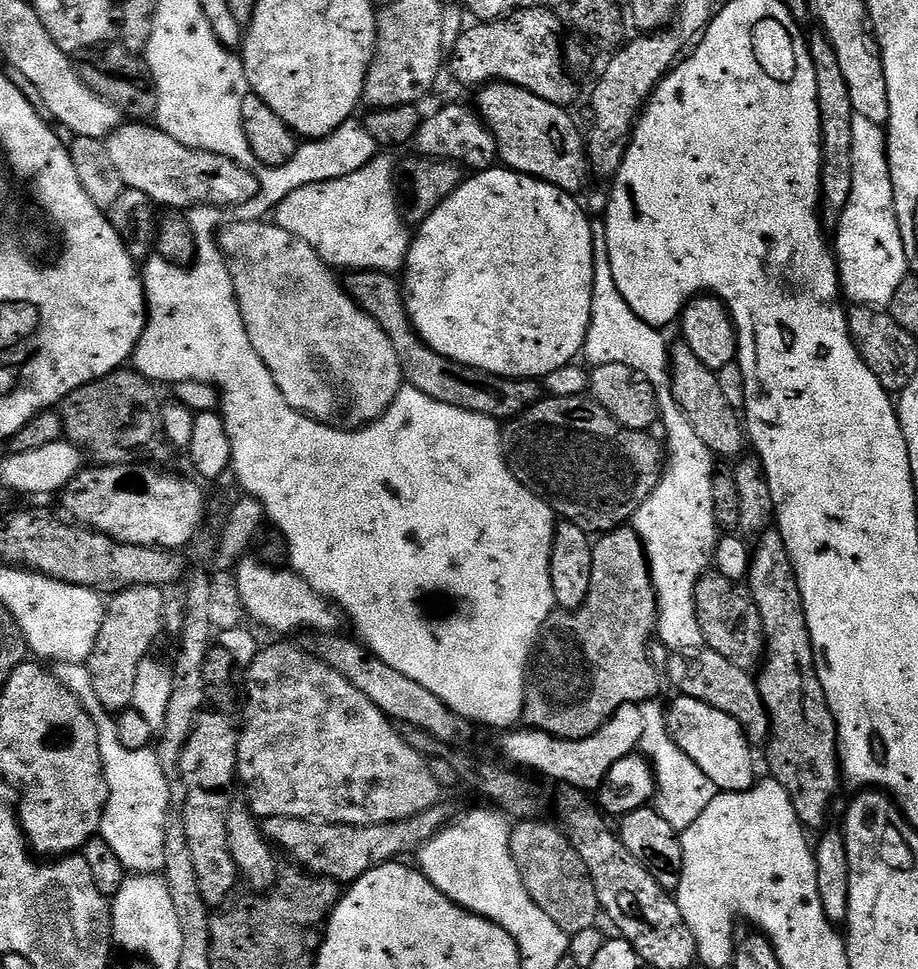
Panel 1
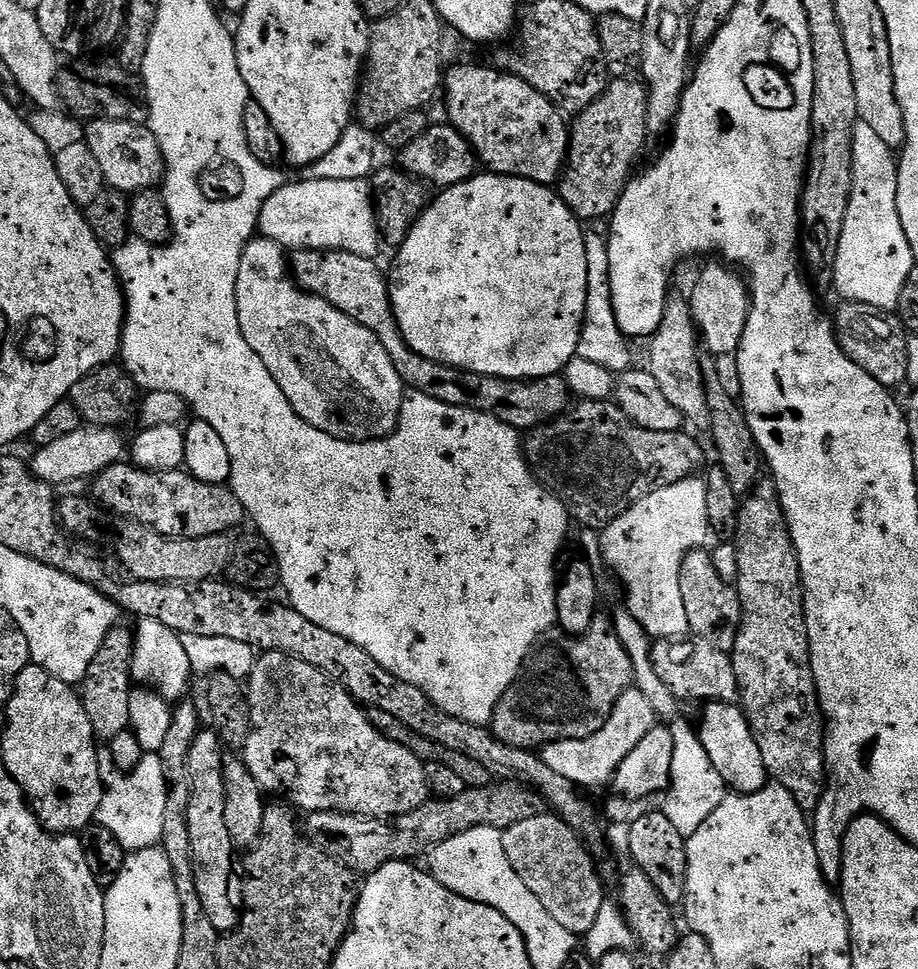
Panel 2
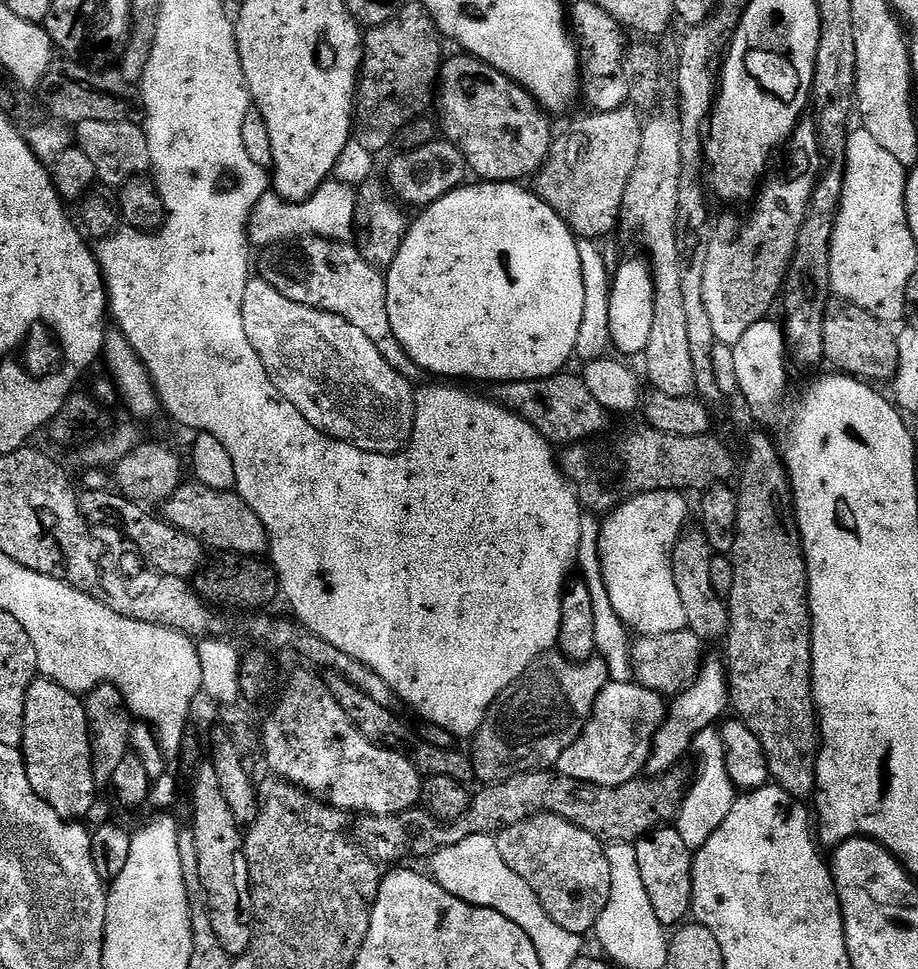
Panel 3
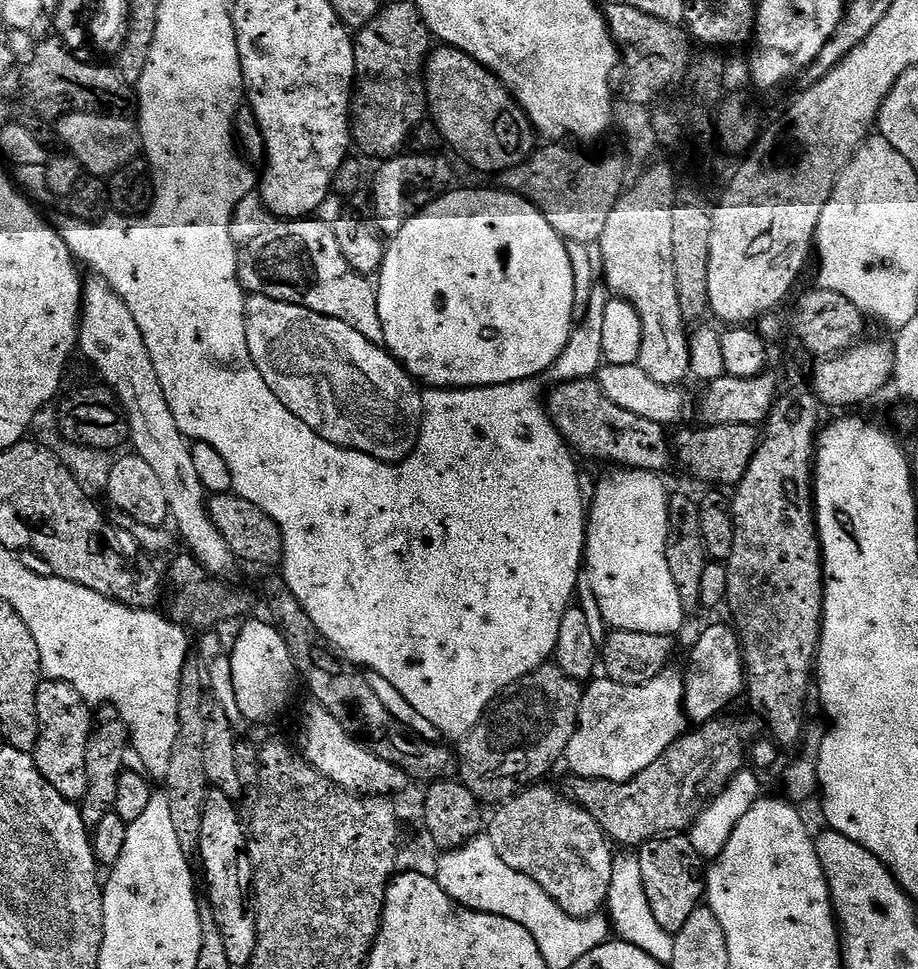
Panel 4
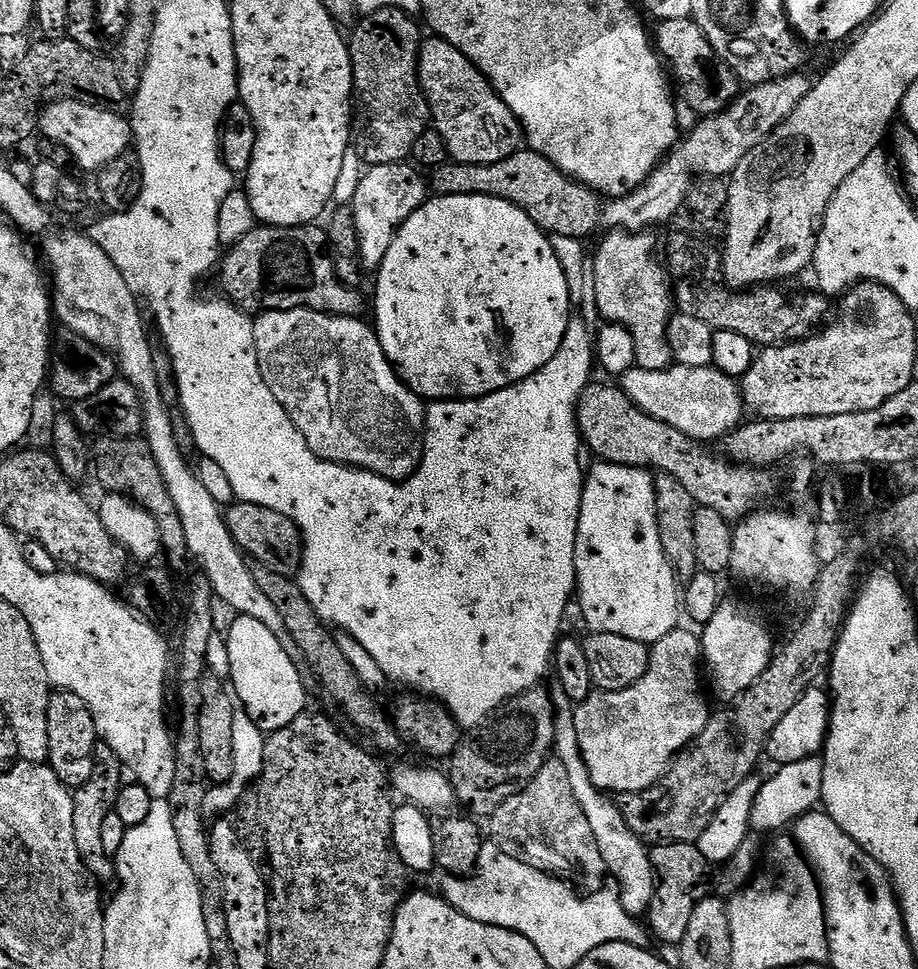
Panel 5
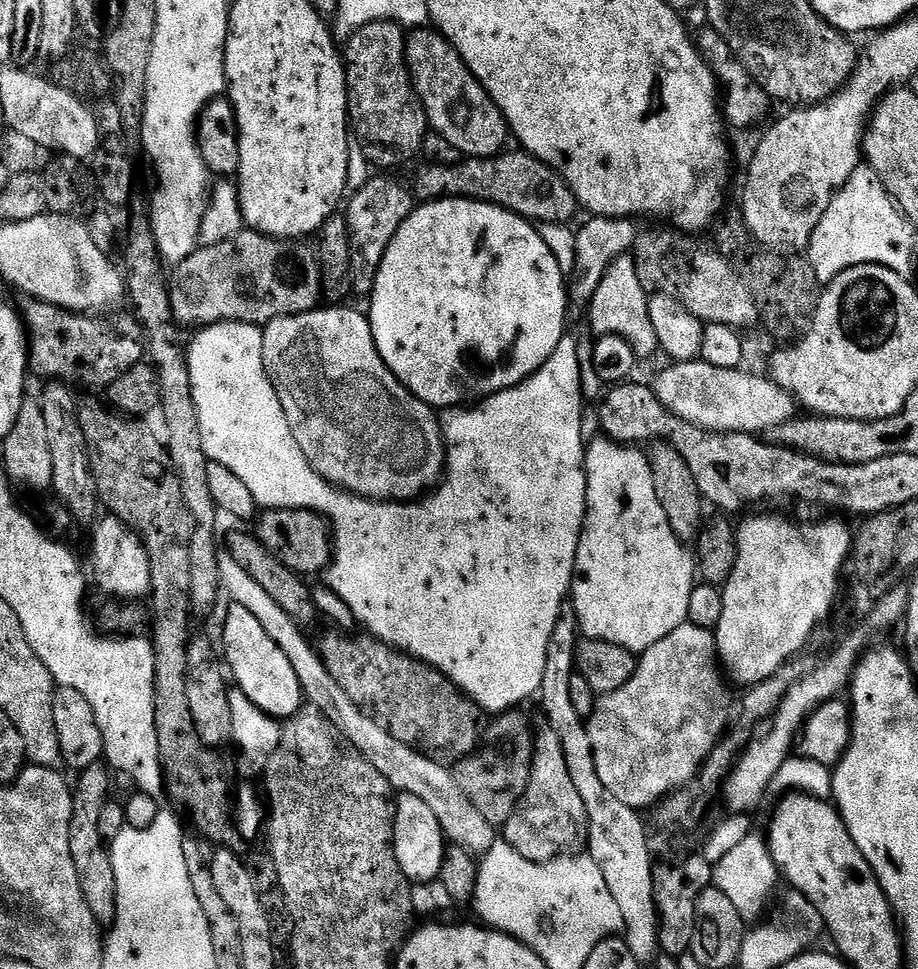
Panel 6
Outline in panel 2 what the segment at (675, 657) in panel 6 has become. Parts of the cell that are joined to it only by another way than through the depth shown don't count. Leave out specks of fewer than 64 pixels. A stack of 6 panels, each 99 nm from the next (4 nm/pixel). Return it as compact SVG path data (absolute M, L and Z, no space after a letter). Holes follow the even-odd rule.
M633 686L618 698L606 726L598 730L598 734L590 734L585 740L559 740L553 744L546 744L542 749L542 755L546 766L570 778L570 782L579 784L581 789L596 788L599 784L611 785L612 775L622 766L622 760L646 734L650 734L652 728L657 727L658 717L656 711L650 706L646 694L642 694L639 688Z

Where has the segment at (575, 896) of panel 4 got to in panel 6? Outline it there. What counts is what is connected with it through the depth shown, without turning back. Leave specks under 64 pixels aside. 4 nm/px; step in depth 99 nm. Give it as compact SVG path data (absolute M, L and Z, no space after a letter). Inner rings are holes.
M543 725L535 731L534 758L531 759L530 782L516 804L514 814L502 826L505 843L518 850L524 858L544 863L587 845L589 819L578 789L571 781L566 754L557 731Z

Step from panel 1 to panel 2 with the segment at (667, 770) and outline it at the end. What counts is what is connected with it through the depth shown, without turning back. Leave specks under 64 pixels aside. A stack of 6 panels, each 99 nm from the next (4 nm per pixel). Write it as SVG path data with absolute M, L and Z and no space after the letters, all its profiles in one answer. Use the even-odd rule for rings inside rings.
M620 610L610 616L610 627L616 631L616 637L622 642L626 654L630 654L635 687L639 688L642 694L646 694L650 706L656 711L661 721L671 722L670 727L674 738L672 782L668 785L666 795L663 797L665 800L662 810L666 818L670 818L670 823L678 829L678 834L686 838L690 837L696 833L698 826L702 826L702 822L706 822L706 818L710 818L710 814L714 814L714 810L718 810L718 806L726 795L726 785L721 774L718 774L718 770L714 768L706 752L706 746L700 741L697 729L687 719L677 718L682 708L681 701L677 700L675 694L666 686L666 682L662 682L662 678L658 678L658 673L654 670L652 661L654 640L644 629L642 622L638 622L634 614ZM680 726L686 727L680 728Z

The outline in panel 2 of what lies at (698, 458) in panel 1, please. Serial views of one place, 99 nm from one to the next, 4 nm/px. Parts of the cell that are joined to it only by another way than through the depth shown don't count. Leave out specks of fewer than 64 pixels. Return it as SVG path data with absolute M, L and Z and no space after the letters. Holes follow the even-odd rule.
M592 230L585 231L586 270L588 271L588 289L586 290L586 310L584 324L580 327L580 341L576 347L576 355L586 358L586 362L598 362L606 370L614 374L627 372L633 367L632 348L629 337L624 335L618 326L612 309L612 291L610 290L610 258L608 257L608 241L603 235ZM700 478L674 482L674 486L654 490L654 494L632 504L626 514L622 514L603 529L600 549L604 551L605 565L611 571L612 568L616 571L617 578L628 591L626 611L634 614L634 618L642 622L648 635L656 640L674 640L689 635L686 605L682 602L682 562L694 549L704 548L708 536L710 537L710 529L706 512L706 483Z

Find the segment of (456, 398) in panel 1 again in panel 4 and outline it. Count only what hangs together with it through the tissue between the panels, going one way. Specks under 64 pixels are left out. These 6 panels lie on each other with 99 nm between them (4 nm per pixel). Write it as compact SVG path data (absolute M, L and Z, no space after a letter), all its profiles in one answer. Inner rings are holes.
M319 218L277 219L260 237L254 238L254 242L239 249L238 259L240 284L245 293L274 298L287 304L297 304L326 318L338 318L346 322L346 326L354 326L354 330L358 330L362 338L383 345L384 331L378 314L377 285L369 277L358 274L352 269L350 262L346 262L345 256L342 255L342 246L338 246L338 234L333 225ZM595 378L566 380L555 387L546 396L548 416L573 453L581 457L597 456L624 470L657 474L663 473L668 463L673 463L674 448L669 437L668 440L664 437L665 425L650 422L650 418L638 418L638 414L630 414L630 410L614 406L614 402L602 394L600 383Z

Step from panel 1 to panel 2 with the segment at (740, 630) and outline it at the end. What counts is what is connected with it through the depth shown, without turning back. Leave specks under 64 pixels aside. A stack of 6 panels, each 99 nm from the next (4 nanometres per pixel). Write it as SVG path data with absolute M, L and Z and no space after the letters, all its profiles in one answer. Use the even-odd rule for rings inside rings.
M696 548L682 562L682 602L686 605L686 618L691 635L698 640L710 642L718 650L731 653L738 634L742 614L740 595L733 585L722 582L712 561L711 551Z

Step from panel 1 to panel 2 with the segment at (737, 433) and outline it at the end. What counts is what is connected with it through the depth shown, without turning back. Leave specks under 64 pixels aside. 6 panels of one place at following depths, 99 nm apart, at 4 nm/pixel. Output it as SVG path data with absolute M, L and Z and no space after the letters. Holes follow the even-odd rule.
M676 294L669 295L662 322L650 338L649 344L652 344L648 348L648 360L652 363L649 364L650 371L654 378L658 378L658 387L662 389L662 394L666 394L673 406L678 406L680 415L689 425L707 429L710 424L710 406L706 400L706 386L700 365L702 344L692 317L692 305L685 297L683 300Z

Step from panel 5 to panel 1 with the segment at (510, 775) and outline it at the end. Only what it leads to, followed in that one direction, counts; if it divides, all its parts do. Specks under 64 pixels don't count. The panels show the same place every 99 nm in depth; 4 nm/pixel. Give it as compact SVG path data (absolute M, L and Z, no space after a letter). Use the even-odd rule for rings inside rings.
M630 526L615 528L613 532L603 533L592 545L592 569L590 570L590 590L586 594L586 602L577 608L575 612L563 610L553 611L548 621L540 629L540 639L536 642L533 655L530 661L530 671L524 685L523 723L531 731L545 732L555 736L558 740L581 740L587 736L593 736L610 717L622 706L627 704L643 705L643 700L648 700L655 694L662 684L662 676L656 673L654 665L648 661L648 643L654 640L656 632L656 592L652 587L652 575L648 571L648 556L644 553L644 544L640 541L635 529Z

